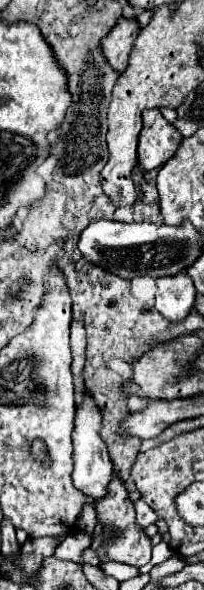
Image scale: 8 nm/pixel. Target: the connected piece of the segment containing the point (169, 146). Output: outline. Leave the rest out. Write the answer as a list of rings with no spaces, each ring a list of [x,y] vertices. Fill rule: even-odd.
[[[145,110],[143,112],[143,130],[139,134],[137,160],[143,170],[161,168],[171,160],[181,144],[183,136],[161,116],[161,112]]]

